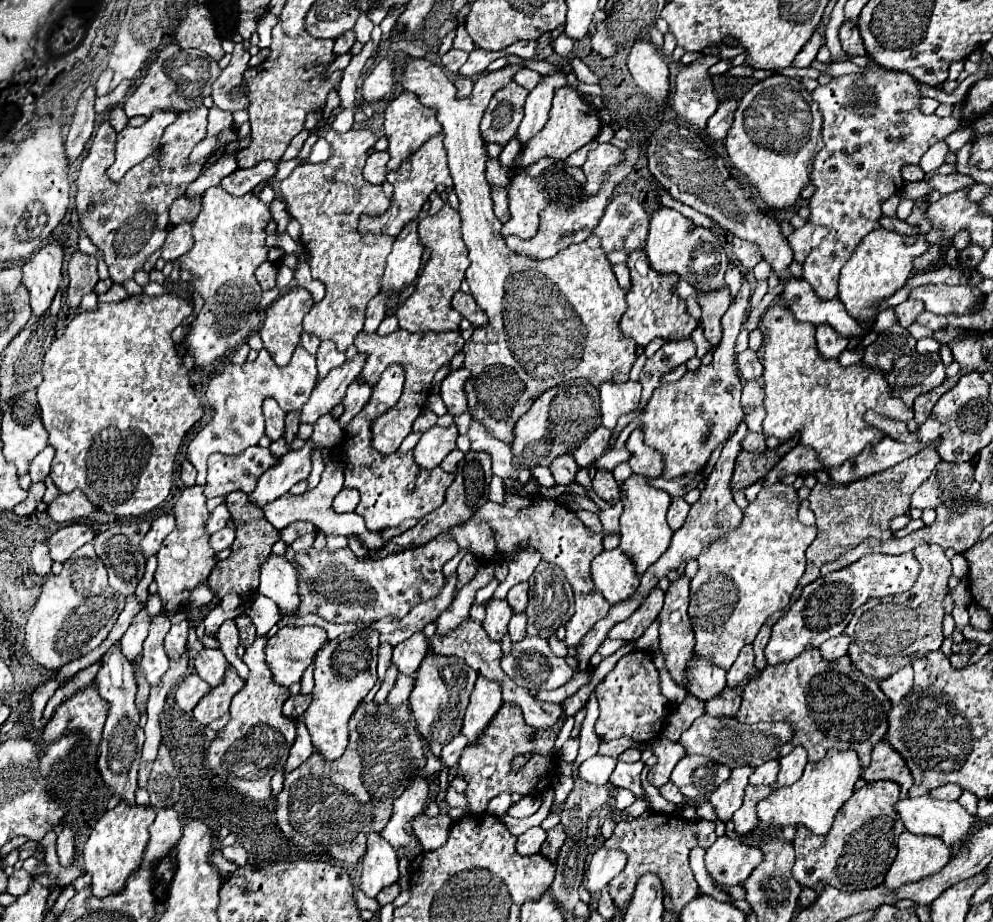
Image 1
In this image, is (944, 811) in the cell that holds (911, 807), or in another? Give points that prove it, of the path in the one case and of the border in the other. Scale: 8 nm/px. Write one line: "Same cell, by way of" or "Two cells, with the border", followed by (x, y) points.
Same cell, by way of (929, 808)

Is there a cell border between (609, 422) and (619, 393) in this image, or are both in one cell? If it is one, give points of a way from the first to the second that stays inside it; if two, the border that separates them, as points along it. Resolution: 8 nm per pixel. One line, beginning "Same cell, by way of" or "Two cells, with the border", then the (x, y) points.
Same cell, by way of (613, 408)

